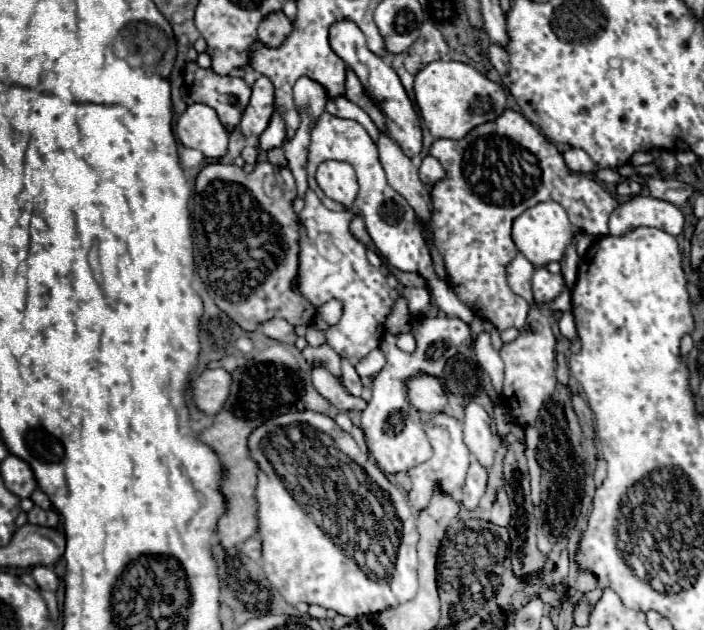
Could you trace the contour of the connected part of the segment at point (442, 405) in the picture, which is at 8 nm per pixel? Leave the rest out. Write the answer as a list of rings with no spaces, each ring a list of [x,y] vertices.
[[[413,375],[409,379],[409,401],[413,407],[417,407],[423,413],[439,413],[447,409],[447,393],[437,377],[425,375]]]

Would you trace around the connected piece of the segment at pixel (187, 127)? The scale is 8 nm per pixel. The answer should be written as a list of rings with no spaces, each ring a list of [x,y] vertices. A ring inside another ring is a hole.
[[[193,103],[177,119],[175,135],[185,147],[199,149],[209,159],[219,159],[227,151],[227,131],[211,107]]]

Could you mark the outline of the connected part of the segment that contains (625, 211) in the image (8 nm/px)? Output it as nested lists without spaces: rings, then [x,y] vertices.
[[[635,195],[627,203],[619,205],[609,217],[609,235],[627,235],[637,227],[657,227],[677,237],[683,233],[685,217],[675,205],[667,201]]]

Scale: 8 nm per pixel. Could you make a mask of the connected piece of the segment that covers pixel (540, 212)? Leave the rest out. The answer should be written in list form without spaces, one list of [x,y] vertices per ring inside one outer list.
[[[545,201],[537,203],[535,207],[527,209],[523,215],[519,215],[513,221],[513,241],[517,249],[535,265],[545,267],[551,261],[561,261],[565,257],[565,249],[571,243],[573,237],[573,225],[567,219],[565,209],[557,201]]]

